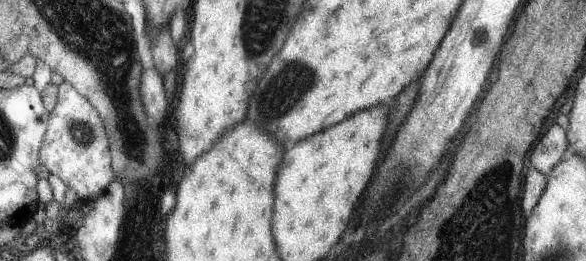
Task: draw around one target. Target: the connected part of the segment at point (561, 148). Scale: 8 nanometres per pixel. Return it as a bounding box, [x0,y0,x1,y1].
[529,122,567,175]

